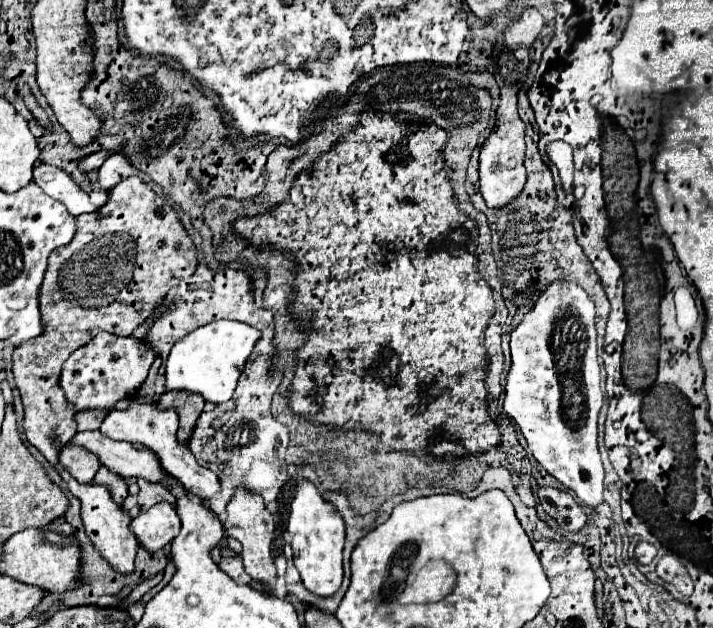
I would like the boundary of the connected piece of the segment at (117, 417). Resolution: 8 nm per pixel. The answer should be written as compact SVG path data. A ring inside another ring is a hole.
M132 399L130 407L126 411L112 409L106 419L100 425L100 433L114 439L114 441L128 441L128 443L142 443L152 449L152 453L160 459L164 471L168 471L172 477L176 477L192 495L208 501L216 493L220 493L220 479L210 469L202 467L194 455L190 453L188 445L180 445L176 441L176 429L178 429L178 415L176 411L160 411L154 403L140 403Z

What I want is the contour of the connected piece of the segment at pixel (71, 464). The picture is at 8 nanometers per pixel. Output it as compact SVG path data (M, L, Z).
M64 447L58 455L58 463L78 481L78 483L90 483L100 467L100 461L90 451L84 451L82 447Z

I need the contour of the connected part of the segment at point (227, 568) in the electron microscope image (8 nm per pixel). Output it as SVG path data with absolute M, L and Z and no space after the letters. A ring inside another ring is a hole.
M234 555L234 557L226 557L226 559L222 559L220 569L222 569L224 573L228 573L238 585L248 585L248 583L252 581L250 575L246 575L246 571L244 571L244 567L242 567L242 559L240 559L240 555Z

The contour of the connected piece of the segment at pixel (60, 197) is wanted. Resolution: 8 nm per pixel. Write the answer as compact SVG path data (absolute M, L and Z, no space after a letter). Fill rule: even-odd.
M36 165L34 167L34 183L52 199L60 201L70 215L90 213L96 211L96 207L88 201L88 193L82 191L68 173L64 173L58 167L52 165Z

